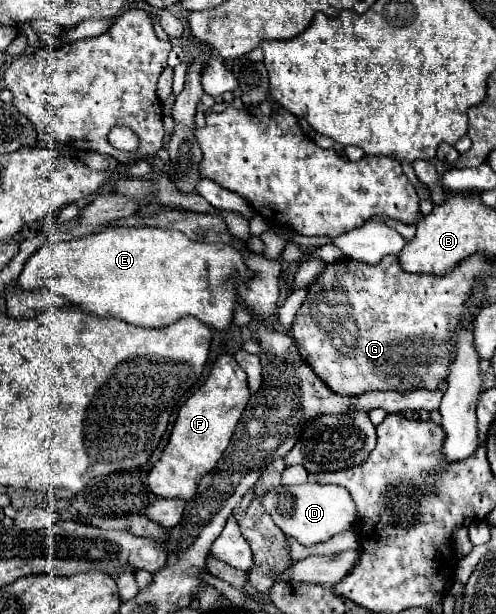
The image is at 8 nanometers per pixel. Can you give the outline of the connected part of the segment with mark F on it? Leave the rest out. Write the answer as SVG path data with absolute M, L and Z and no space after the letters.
M222 354L198 392L194 392L180 408L170 442L164 448L162 458L152 466L148 474L148 486L158 498L182 498L190 500L196 494L196 486L204 474L208 474L222 458L234 428L242 416L242 410L250 398L246 372L236 364L230 354Z

